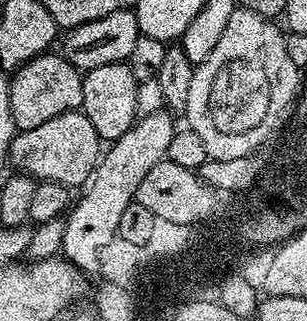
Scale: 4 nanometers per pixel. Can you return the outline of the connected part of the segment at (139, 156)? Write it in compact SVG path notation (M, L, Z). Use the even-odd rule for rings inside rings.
M167 109L152 112L145 118L137 117L136 123L103 151L92 177L83 187L84 195L75 199L64 223L63 257L81 272L100 266L99 253L118 236L118 220L122 220L122 212L126 212L128 205L136 201L138 184L142 184L154 164L167 159L170 140L174 140L178 129L175 121L177 119Z

